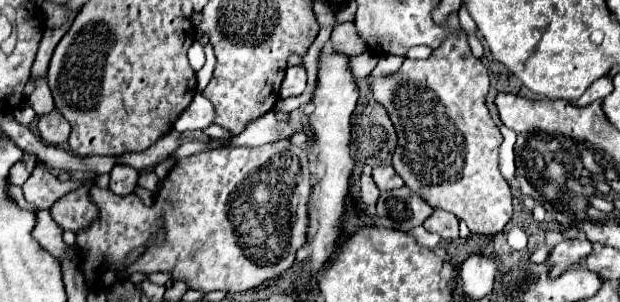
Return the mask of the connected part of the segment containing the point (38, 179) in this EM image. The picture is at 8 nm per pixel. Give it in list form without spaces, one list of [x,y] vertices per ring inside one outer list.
[[[37,165],[31,177],[23,185],[23,195],[37,209],[49,209],[55,201],[59,201],[59,197],[65,197],[67,193],[75,191],[83,183],[87,183],[87,179],[59,181],[47,167]]]

